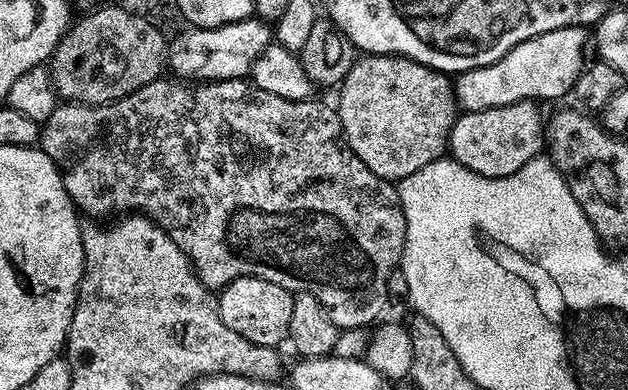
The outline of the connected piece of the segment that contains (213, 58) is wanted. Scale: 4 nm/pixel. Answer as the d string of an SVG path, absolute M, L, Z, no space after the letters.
M250 18L224 24L218 28L194 28L190 27L189 32L181 32L177 37L172 37L171 51L167 56L167 64L171 69L172 75L185 82L212 82L215 80L240 80L248 77L253 70L255 58L263 54L263 50L271 42L271 28L264 20Z

